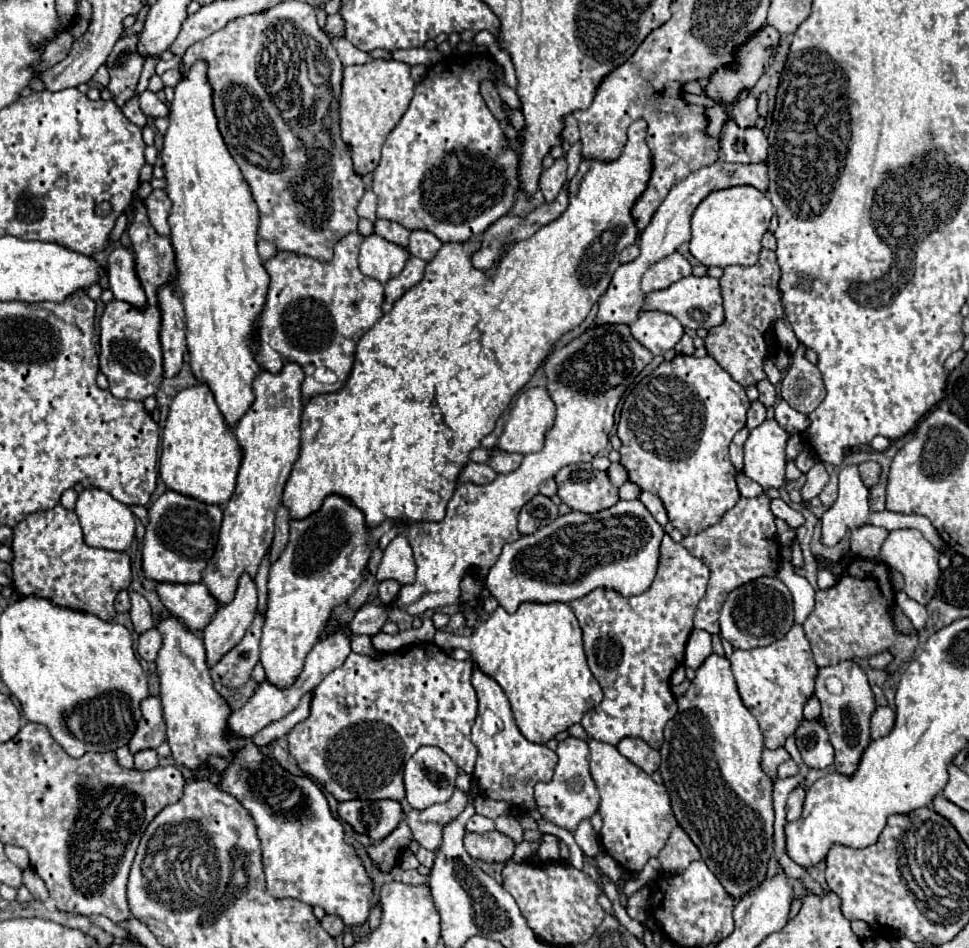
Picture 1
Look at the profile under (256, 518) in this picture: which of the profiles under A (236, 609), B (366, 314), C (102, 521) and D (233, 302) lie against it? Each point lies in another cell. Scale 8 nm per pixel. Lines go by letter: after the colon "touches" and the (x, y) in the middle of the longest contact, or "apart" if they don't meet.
A: touches (237, 588)
B: touches (281, 368)
C: apart
D: touches (253, 400)

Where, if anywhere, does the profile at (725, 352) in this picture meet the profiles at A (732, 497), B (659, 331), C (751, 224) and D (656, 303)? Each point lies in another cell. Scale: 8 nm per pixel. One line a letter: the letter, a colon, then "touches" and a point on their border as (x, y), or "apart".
A: touches (726, 371)
B: apart
C: touches (745, 265)
D: touches (722, 306)

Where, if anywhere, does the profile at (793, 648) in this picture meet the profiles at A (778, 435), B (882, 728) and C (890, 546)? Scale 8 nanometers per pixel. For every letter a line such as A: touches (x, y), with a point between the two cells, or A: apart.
A: apart
B: apart
C: apart

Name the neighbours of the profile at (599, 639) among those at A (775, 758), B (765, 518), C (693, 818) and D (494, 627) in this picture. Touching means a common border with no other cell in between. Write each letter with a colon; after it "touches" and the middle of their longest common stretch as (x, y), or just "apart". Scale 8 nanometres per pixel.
A: apart
B: touches (707, 582)
C: touches (667, 722)
D: touches (586, 662)

